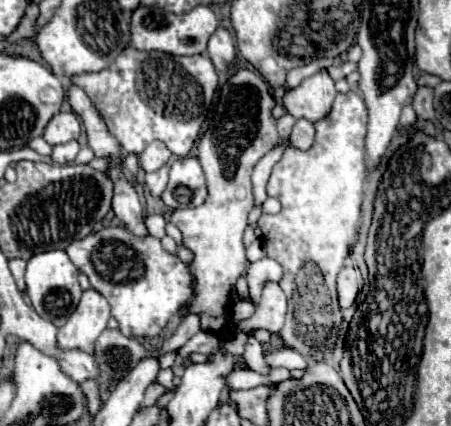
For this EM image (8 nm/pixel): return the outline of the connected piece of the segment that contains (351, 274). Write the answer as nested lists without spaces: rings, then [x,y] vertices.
[[[346,266],[338,274],[338,300],[340,308],[350,308],[362,288],[362,274],[354,266]]]

